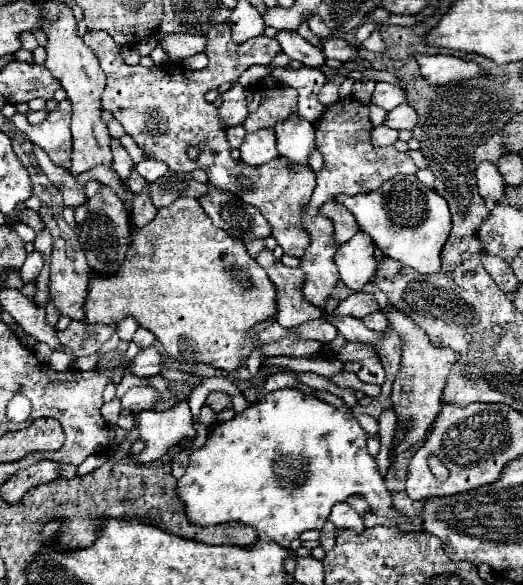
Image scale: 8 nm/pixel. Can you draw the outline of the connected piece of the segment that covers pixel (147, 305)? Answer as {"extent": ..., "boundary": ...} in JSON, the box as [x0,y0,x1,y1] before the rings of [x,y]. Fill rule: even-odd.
{"extent":[84,197,328,373],"boundary":[[[180,197],[178,201],[174,201],[174,205],[170,205],[170,207],[166,207],[166,209],[160,209],[158,215],[154,217],[154,221],[152,221],[150,225],[146,225],[146,227],[142,227],[142,229],[136,229],[136,227],[132,229],[132,245],[130,245],[130,249],[128,249],[128,257],[126,257],[126,261],[122,263],[122,267],[120,267],[120,271],[118,271],[116,275],[112,275],[112,277],[96,277],[96,275],[92,275],[92,279],[90,279],[90,291],[88,291],[84,309],[86,309],[86,319],[88,319],[88,323],[118,325],[118,323],[120,323],[122,319],[126,319],[126,317],[134,317],[134,319],[138,321],[140,327],[144,327],[144,329],[148,329],[148,331],[152,331],[152,333],[156,335],[156,339],[158,339],[160,345],[164,347],[164,355],[166,355],[166,357],[170,357],[170,359],[174,359],[174,361],[180,361],[180,363],[206,363],[206,365],[210,365],[210,367],[222,369],[222,371],[226,371],[226,373],[232,373],[232,371],[240,369],[240,367],[246,363],[246,359],[250,357],[250,353],[252,353],[254,349],[260,349],[260,351],[262,351],[262,355],[260,355],[262,367],[266,365],[268,357],[306,357],[306,359],[324,359],[324,355],[328,353],[326,345],[320,343],[320,341],[302,339],[298,333],[290,333],[290,337],[282,337],[282,341],[272,341],[272,343],[260,343],[260,341],[258,341],[258,333],[250,335],[250,329],[252,329],[254,325],[264,323],[264,321],[268,321],[268,319],[276,319],[276,311],[278,311],[276,301],[278,301],[278,297],[276,297],[276,287],[274,287],[274,283],[270,283],[266,271],[248,255],[246,245],[244,245],[242,241],[230,237],[226,231],[218,229],[216,225],[212,225],[210,217],[204,213],[204,209],[200,207],[200,203],[198,203],[196,199]]]}

